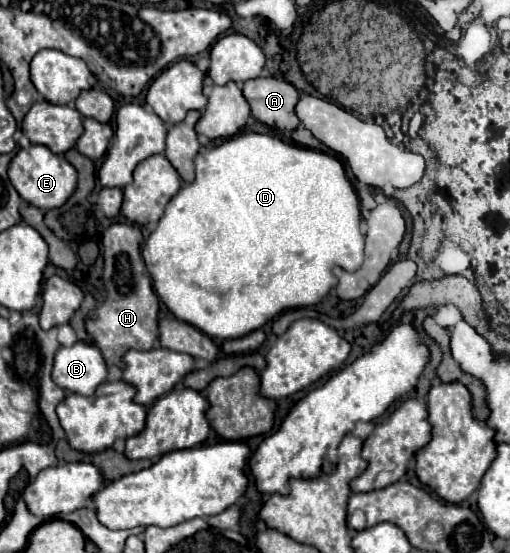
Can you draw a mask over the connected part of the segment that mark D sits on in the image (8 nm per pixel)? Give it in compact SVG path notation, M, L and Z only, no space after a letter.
M241 133L219 147L213 147L211 151L199 153L195 157L195 171L197 177L193 183L183 187L165 207L165 215L159 219L157 229L149 235L143 247L143 259L147 265L147 271L151 273L153 279L153 289L159 293L161 301L173 311L173 315L209 337L219 337L219 339L237 339L243 337L255 329L261 329L265 323L281 315L285 309L295 309L295 307L309 307L317 305L331 287L337 285L337 277L333 275L333 267L343 267L345 271L357 271L363 263L363 235L361 235L361 211L359 211L359 197L345 177L345 169L341 161L337 161L331 155L289 145L283 143L281 139L275 139L271 135L263 133Z

